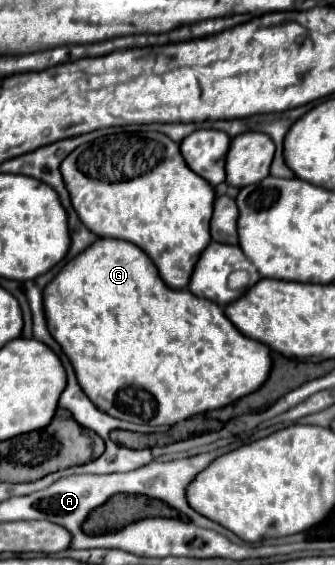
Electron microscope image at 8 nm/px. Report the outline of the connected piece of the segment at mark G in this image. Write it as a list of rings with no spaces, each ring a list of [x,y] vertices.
[[[99,238],[95,244],[91,244],[83,254],[79,254],[75,260],[71,260],[63,272],[47,286],[45,292],[45,314],[47,314],[47,324],[49,324],[49,332],[53,334],[53,338],[61,344],[63,352],[69,356],[77,380],[81,384],[81,388],[85,390],[85,394],[91,398],[91,402],[111,414],[113,418],[121,418],[127,422],[135,422],[135,424],[149,424],[149,426],[161,426],[161,424],[177,424],[181,420],[187,420],[195,414],[203,414],[207,410],[215,410],[215,408],[223,408],[227,404],[233,404],[235,400],[255,392],[269,376],[271,370],[271,350],[251,338],[245,338],[235,326],[233,322],[229,322],[229,318],[225,316],[223,308],[217,306],[215,302],[209,302],[205,298],[197,298],[191,296],[189,290],[171,290],[159,276],[157,268],[153,266],[151,258],[139,248],[133,246],[131,242],[125,240],[113,240],[113,238]]]

